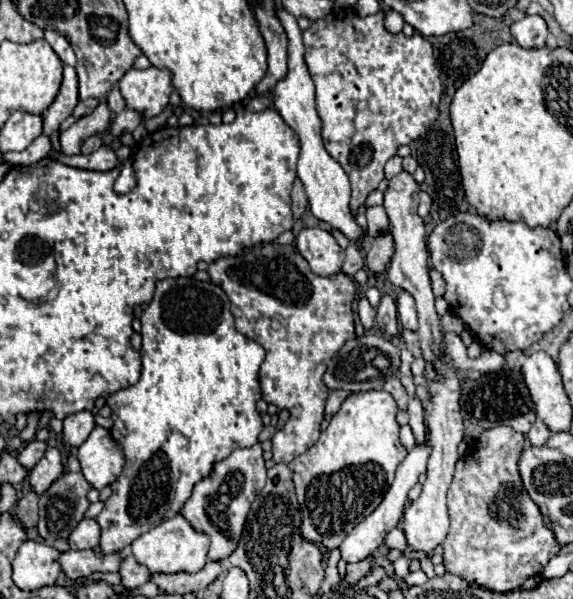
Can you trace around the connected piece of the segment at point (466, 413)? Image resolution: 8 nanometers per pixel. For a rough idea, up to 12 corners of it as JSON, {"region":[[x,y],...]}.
{"region":[[522,372],[462,384],[464,422],[526,434],[534,406]]}

